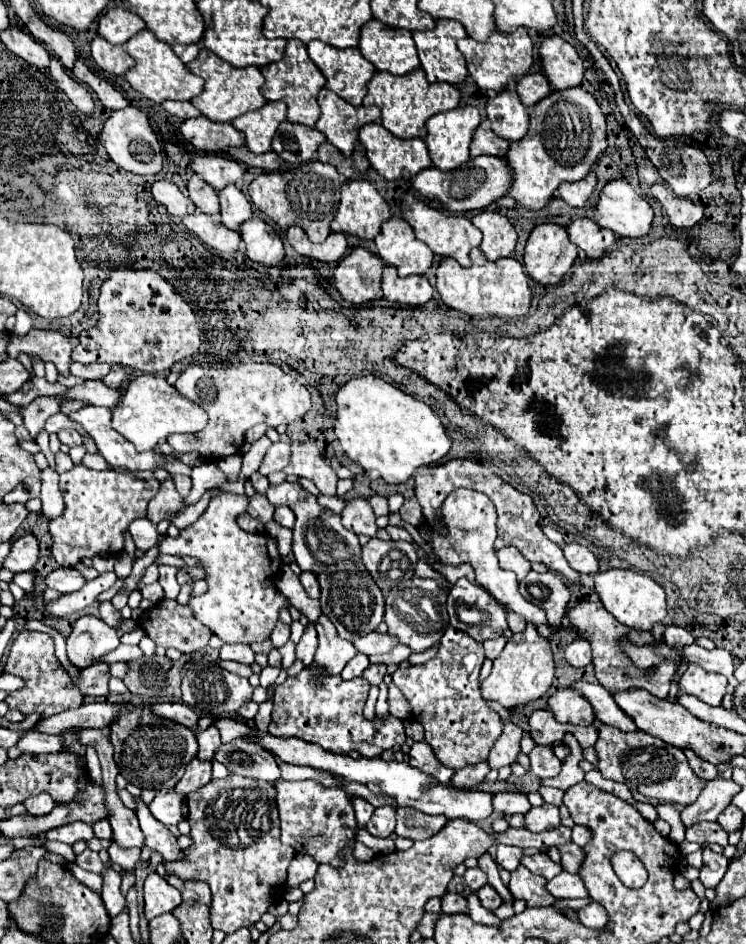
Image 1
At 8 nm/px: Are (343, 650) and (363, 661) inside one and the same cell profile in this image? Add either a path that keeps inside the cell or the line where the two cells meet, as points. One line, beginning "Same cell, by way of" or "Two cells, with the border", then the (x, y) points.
Two cells, with the border (340, 674), (344, 670), (344, 667), (348, 664), (348, 661), (350, 661), (352, 657), (355, 657), (359, 652)

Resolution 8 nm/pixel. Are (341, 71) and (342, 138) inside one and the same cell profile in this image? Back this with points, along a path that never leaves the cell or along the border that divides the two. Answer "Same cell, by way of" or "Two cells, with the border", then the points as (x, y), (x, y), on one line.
Two cells, with the border (325, 86), (355, 106), (363, 104)

